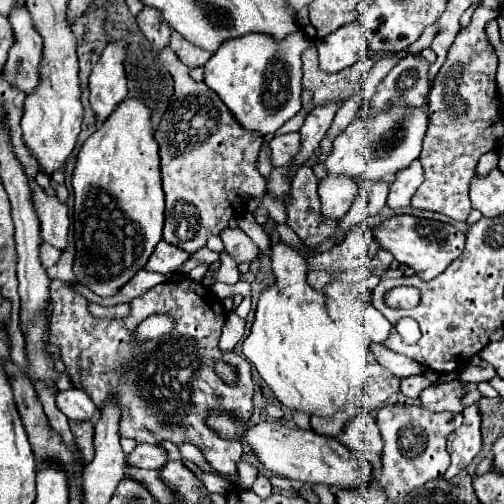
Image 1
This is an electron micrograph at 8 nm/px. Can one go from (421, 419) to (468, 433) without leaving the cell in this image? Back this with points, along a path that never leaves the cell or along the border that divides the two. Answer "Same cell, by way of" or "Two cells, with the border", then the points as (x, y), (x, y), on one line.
Two cells, with the border (444, 477), (447, 468), (449, 468), (450, 466), (450, 454), (447, 452), (446, 443), (448, 437), (453, 432), (456, 432), (463, 425), (463, 413)

